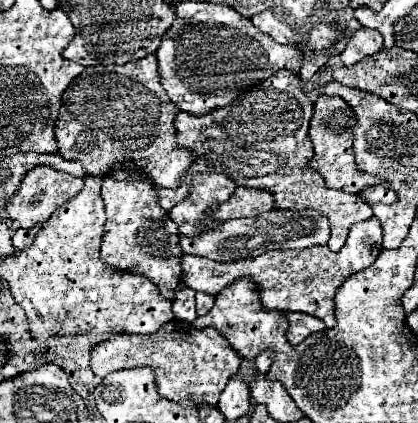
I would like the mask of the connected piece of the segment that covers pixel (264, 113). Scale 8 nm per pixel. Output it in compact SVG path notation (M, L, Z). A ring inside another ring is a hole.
M286 70L276 72L274 76L264 80L262 86L246 90L242 96L238 96L238 100L234 100L234 104L228 104L226 108L218 108L218 110L210 112L208 116L190 116L186 112L178 112L178 116L174 120L174 126L178 130L178 146L192 148L198 154L198 160L196 160L196 164L190 166L190 170L184 176L184 182L178 190L156 188L162 208L170 210L170 208L174 208L174 204L178 204L186 198L186 194L190 190L190 180L194 174L208 172L208 170L210 172L226 172L226 176L232 178L236 182L236 186L264 188L266 192L270 192L274 196L274 202L278 208L290 208L290 210L316 208L316 210L320 210L324 216L328 216L330 228L332 228L328 248L332 252L338 252L346 240L350 226L354 222L368 220L372 216L372 208L366 202L362 202L356 194L346 194L340 190L328 190L324 186L322 176L308 168L308 160L314 154L312 146L310 146L310 138L308 138L310 116L312 116L312 102L300 86L300 76L294 72L286 72Z

